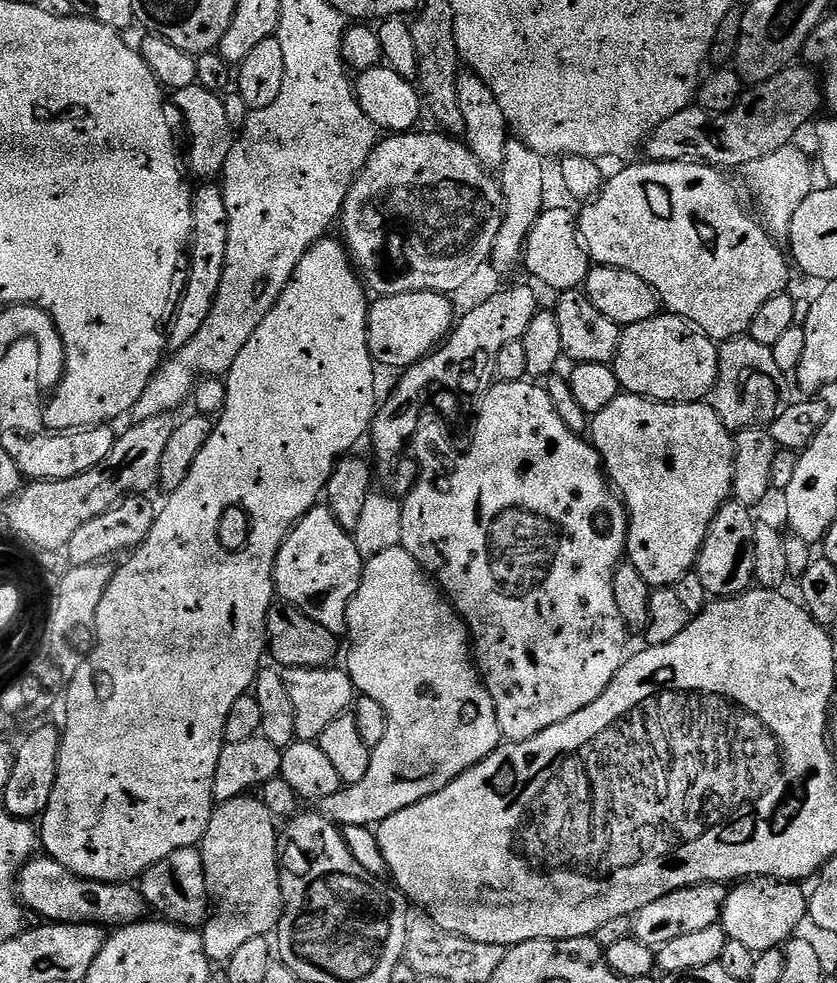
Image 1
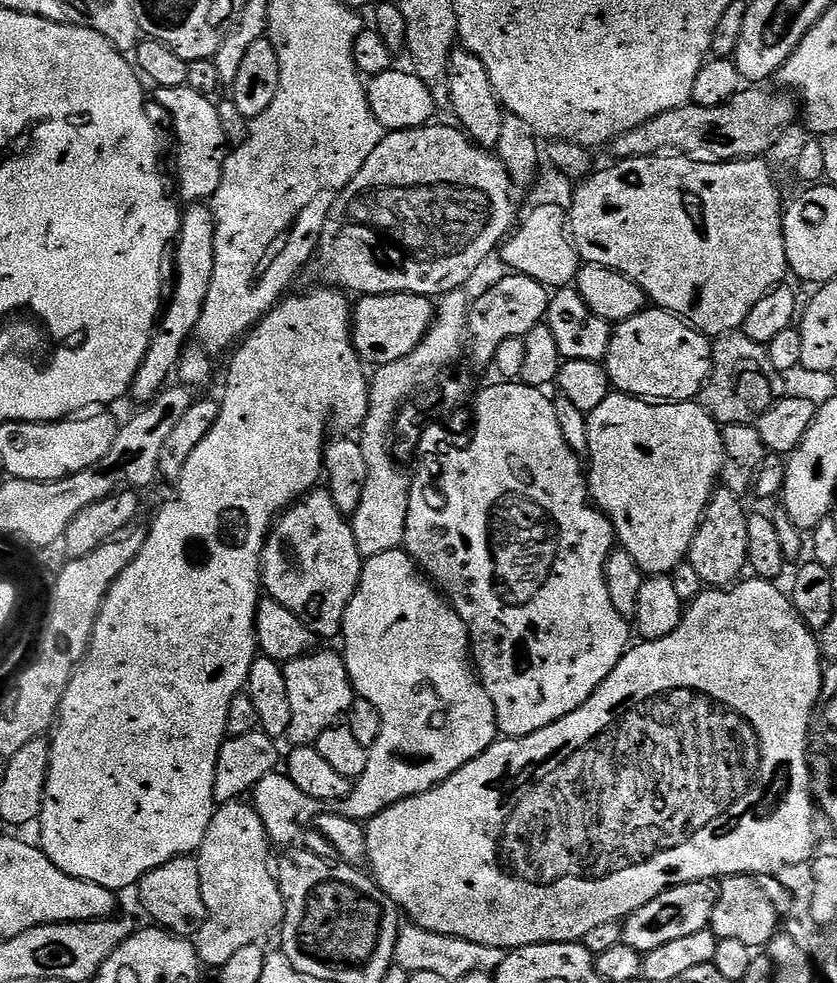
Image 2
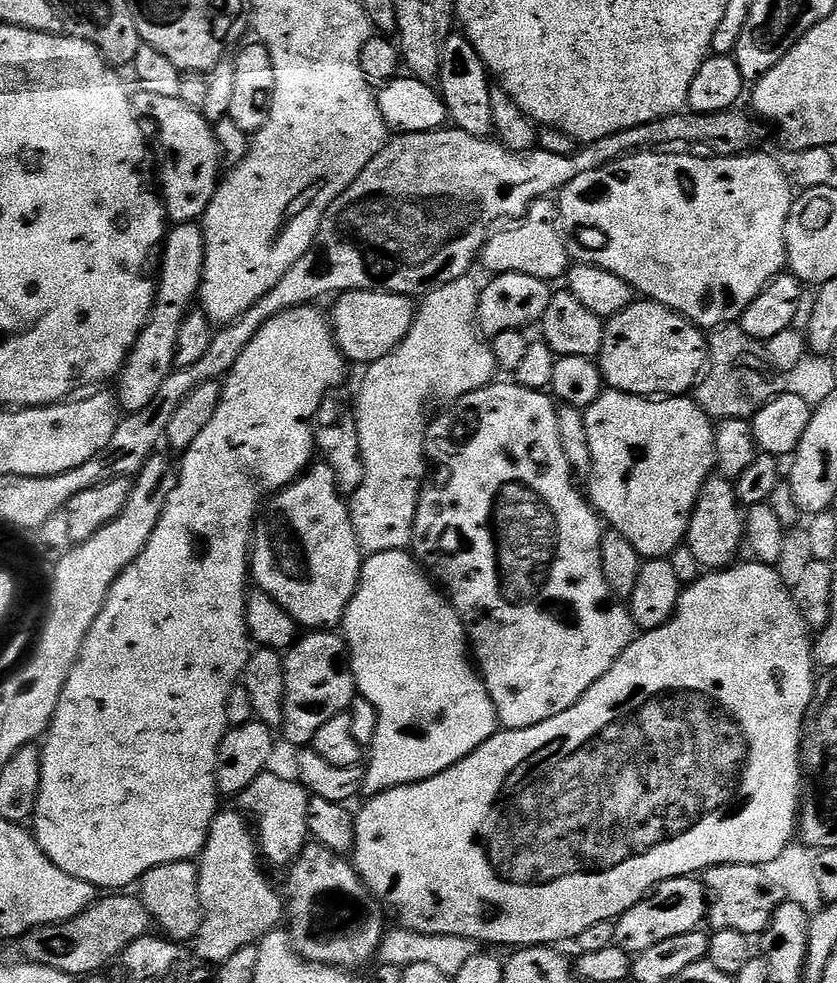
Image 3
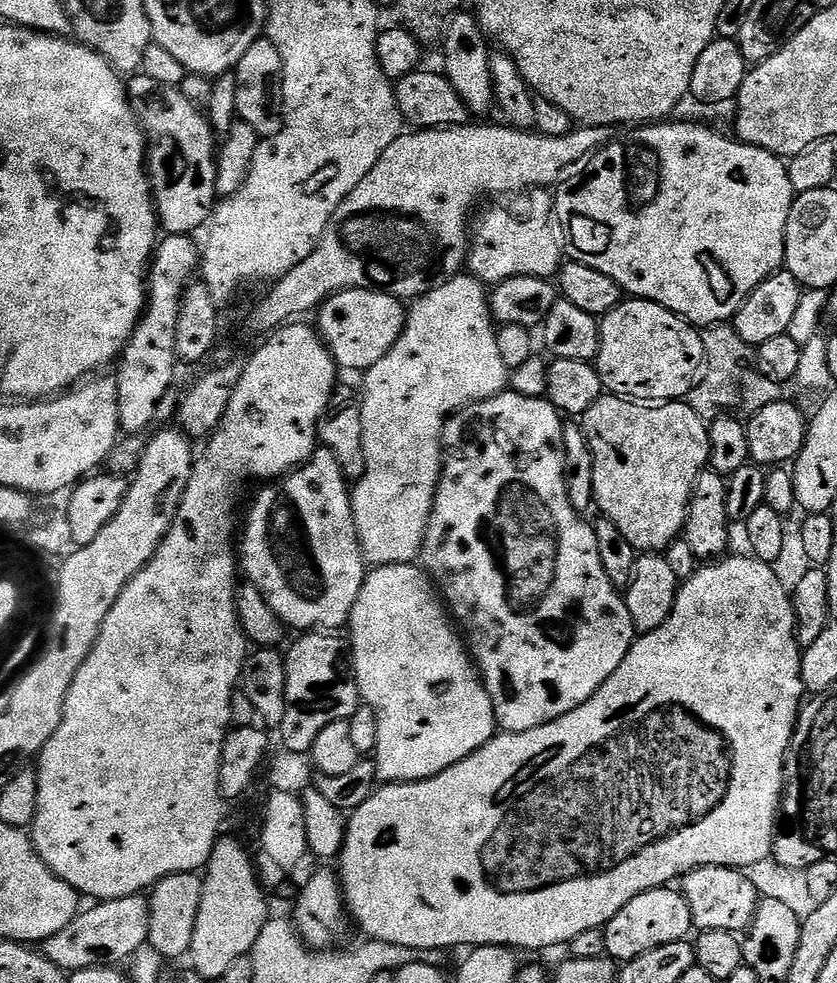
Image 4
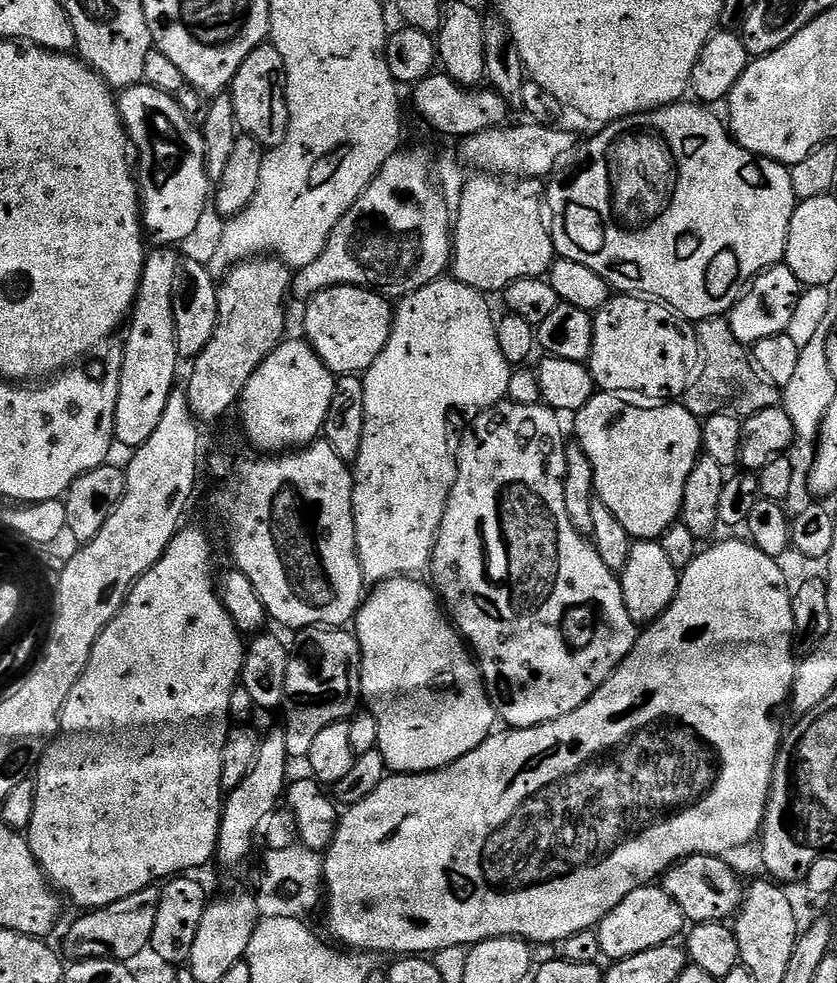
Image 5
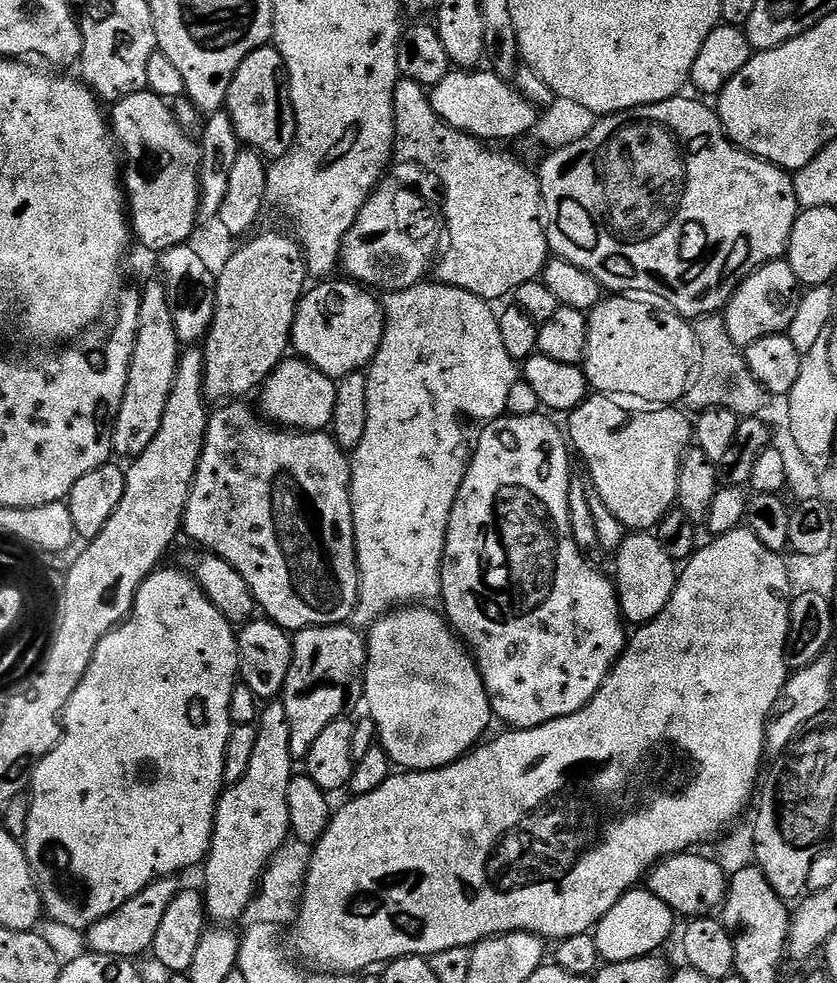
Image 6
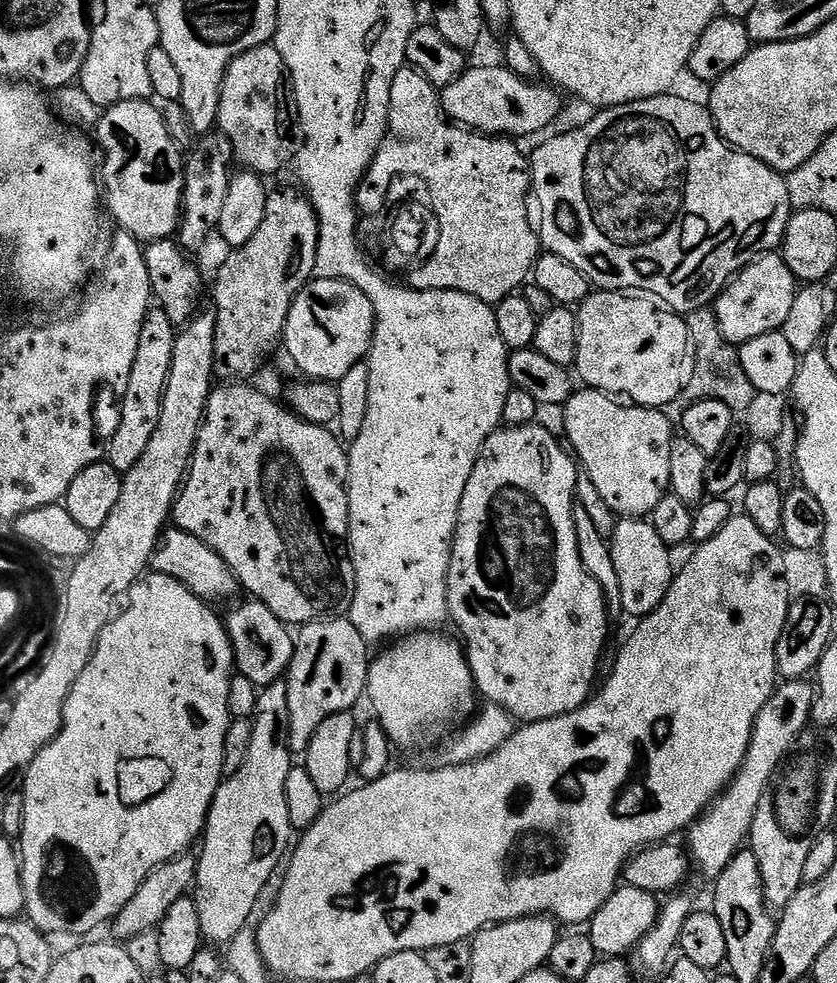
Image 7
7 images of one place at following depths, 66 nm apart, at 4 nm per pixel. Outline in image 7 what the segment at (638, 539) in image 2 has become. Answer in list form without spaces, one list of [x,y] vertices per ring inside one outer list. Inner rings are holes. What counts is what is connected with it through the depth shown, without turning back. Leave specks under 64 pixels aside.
[[[595,390],[583,391],[573,391],[562,408],[567,443],[570,448],[572,443],[571,451],[583,475],[594,482],[594,490],[598,490],[602,502],[617,517],[651,517],[668,488],[670,446],[674,439],[669,413],[629,406]]]

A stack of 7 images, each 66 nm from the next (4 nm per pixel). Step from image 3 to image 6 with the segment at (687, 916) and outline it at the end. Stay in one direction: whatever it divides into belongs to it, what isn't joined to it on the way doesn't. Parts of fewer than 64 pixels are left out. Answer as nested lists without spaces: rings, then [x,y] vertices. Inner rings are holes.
[[[633,890],[625,892],[624,896],[610,906],[610,910],[596,924],[594,939],[596,954],[601,961],[630,962],[634,958],[650,956],[661,951],[660,947],[672,936],[672,927],[677,917],[666,902],[647,890]]]

